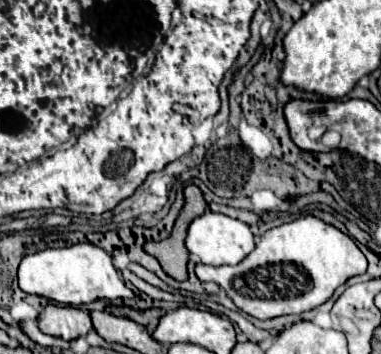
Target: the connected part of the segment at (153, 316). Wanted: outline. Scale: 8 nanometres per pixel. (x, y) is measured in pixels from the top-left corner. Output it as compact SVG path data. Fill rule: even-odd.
M109 307L107 309L109 313L113 315L119 315L119 317L127 317L135 323L141 323L149 333L155 331L159 319L165 315L163 309L145 309L145 311L137 311L137 309L131 309L131 307Z

